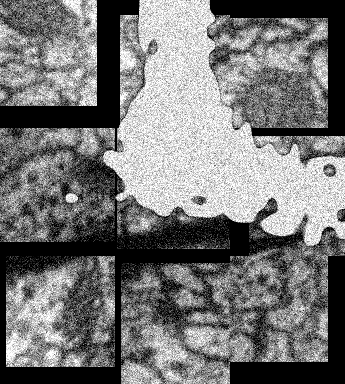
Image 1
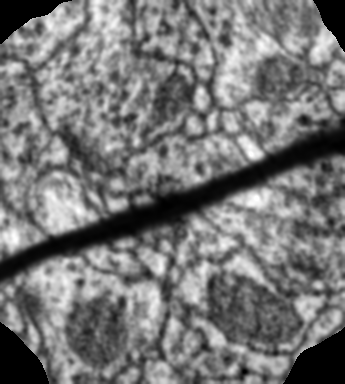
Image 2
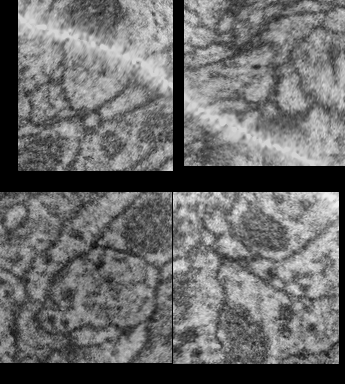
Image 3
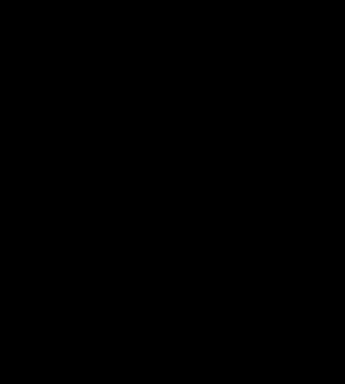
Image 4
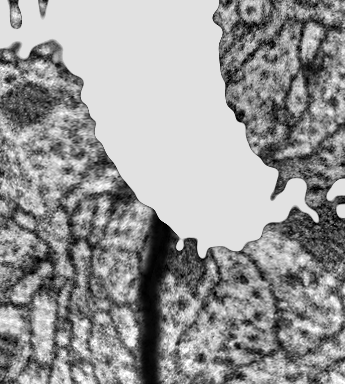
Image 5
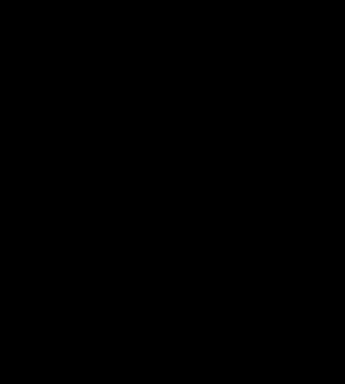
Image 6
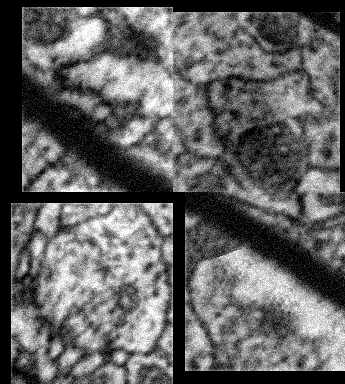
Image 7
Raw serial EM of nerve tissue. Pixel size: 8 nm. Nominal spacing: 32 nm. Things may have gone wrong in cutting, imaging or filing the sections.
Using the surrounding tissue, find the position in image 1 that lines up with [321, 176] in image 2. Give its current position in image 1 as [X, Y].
[274, 279]

